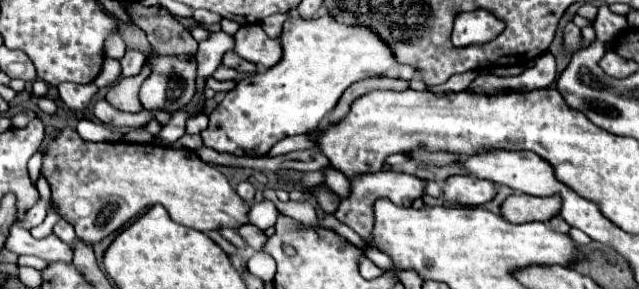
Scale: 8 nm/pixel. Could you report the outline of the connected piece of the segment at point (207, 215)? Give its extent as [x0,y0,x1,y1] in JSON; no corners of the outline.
[41,126,251,244]

